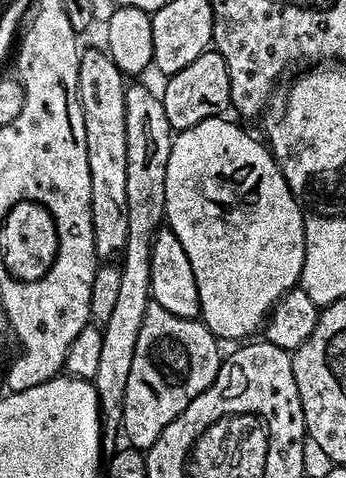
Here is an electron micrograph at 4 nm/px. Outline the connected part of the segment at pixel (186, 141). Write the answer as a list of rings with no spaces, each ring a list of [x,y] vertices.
[[[225,115],[213,116],[208,118],[204,122],[196,122],[196,126],[191,128],[183,128],[181,131],[175,135],[174,141],[172,142],[172,154],[168,154],[168,178],[166,179],[166,219],[165,223],[170,229],[176,234],[176,238],[180,238],[180,246],[184,246],[184,254],[188,254],[188,262],[192,262],[192,274],[196,274],[196,290],[198,291],[198,297],[200,298],[200,306],[198,311],[200,313],[201,319],[203,321],[209,322],[211,325],[222,324],[222,336],[223,341],[226,340],[238,340],[234,342],[242,342],[247,338],[253,337],[250,336],[254,331],[261,329],[265,325],[270,311],[273,310],[275,304],[278,303],[278,299],[285,293],[291,292],[293,288],[299,287],[300,281],[302,279],[302,267],[304,266],[304,250],[306,249],[306,216],[302,208],[298,205],[299,197],[295,192],[288,186],[288,182],[284,178],[284,174],[280,170],[280,166],[276,161],[274,161],[273,154],[270,153],[269,147],[261,139],[253,140],[244,129],[241,128],[238,124],[233,124],[232,121],[226,120]]]

